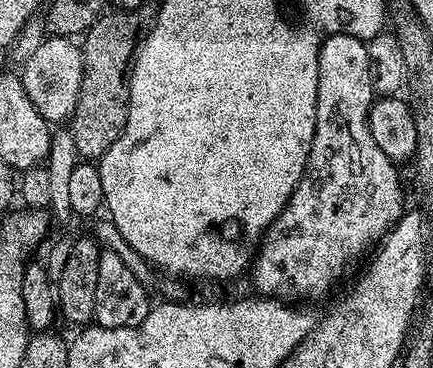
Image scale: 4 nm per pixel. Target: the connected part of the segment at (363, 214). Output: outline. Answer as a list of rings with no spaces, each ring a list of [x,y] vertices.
[[[355,33],[327,34],[320,42],[318,55],[314,143],[298,187],[294,187],[286,207],[264,232],[254,254],[250,278],[256,284],[257,294],[273,299],[288,299],[291,293],[305,293],[308,297],[326,296],[340,273],[347,271],[348,261],[354,260],[367,245],[375,246],[406,212],[397,162],[391,161],[379,149],[378,143],[374,143],[374,135],[370,135],[368,112],[373,100],[370,55],[365,38]]]

